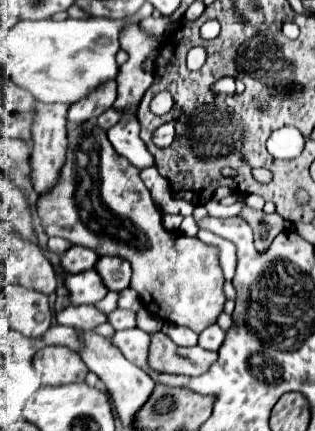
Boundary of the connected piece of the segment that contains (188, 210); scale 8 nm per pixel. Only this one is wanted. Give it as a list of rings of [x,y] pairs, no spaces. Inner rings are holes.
[[[147,168],[147,170],[141,170],[141,178],[145,182],[145,186],[151,190],[153,194],[153,200],[157,202],[157,206],[163,210],[163,212],[171,212],[171,214],[181,214],[181,216],[191,216],[195,206],[185,202],[185,200],[177,200],[177,198],[171,198],[171,186],[169,182],[155,170],[155,168]]]

